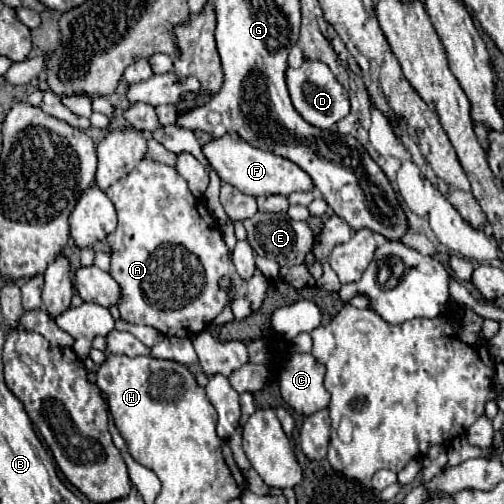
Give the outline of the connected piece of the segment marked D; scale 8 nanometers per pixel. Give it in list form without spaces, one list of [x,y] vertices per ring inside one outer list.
[[[303,59],[301,67],[297,67],[297,69],[287,67],[285,77],[287,77],[287,89],[291,93],[291,101],[293,101],[295,109],[297,109],[297,113],[307,123],[311,123],[311,125],[315,125],[319,129],[329,129],[349,113],[347,91],[335,79],[335,75],[331,73],[331,69],[325,63]]]

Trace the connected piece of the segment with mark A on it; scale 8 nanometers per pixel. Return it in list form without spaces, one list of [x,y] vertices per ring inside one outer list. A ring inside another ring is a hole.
[[[143,159],[125,179],[119,179],[115,185],[109,187],[109,199],[117,209],[119,225],[117,231],[111,233],[105,241],[113,249],[111,277],[121,287],[121,299],[117,307],[125,321],[133,325],[149,325],[163,335],[183,337],[189,333],[199,333],[207,329],[209,323],[213,323],[213,319],[229,301],[229,293],[219,289],[217,285],[217,281],[225,275],[233,279],[233,295],[247,295],[255,311],[261,307],[267,291],[267,279],[263,275],[255,275],[253,279],[243,281],[235,273],[223,235],[217,229],[205,201],[193,197],[187,181],[183,181],[173,167]]]

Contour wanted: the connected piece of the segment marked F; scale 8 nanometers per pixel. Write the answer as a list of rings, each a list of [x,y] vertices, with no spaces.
[[[225,133],[221,139],[213,139],[203,147],[205,157],[209,159],[209,165],[219,173],[223,183],[229,183],[237,187],[241,193],[259,197],[259,195],[285,195],[289,197],[295,191],[313,191],[311,177],[297,167],[295,163],[277,157],[271,151],[261,151],[247,141],[243,141],[235,133]]]

